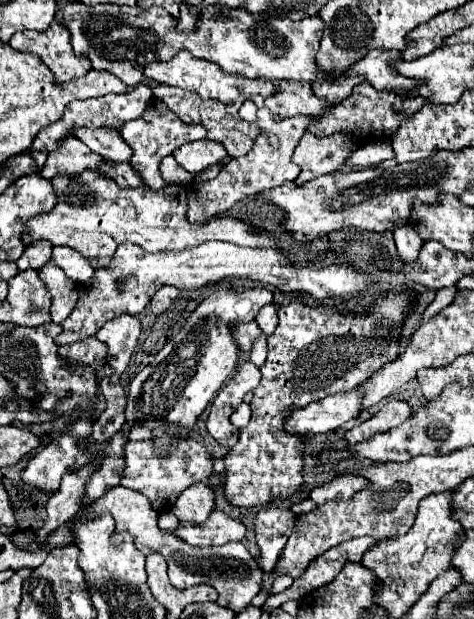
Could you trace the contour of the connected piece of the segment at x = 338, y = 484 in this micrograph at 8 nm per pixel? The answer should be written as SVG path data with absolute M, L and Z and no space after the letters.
M345 474L339 478L333 478L331 482L325 482L323 486L317 486L311 490L311 500L317 506L323 506L325 502L351 502L351 498L359 492L365 490L367 484L371 484L369 480L365 480L363 476L353 476L353 474Z

